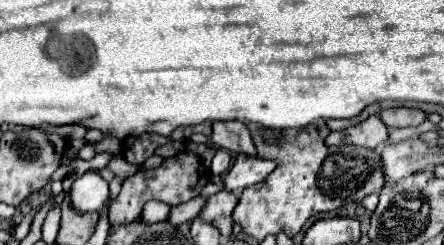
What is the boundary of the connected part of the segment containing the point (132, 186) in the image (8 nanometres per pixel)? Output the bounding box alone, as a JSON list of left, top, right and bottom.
[109,153,209,227]

